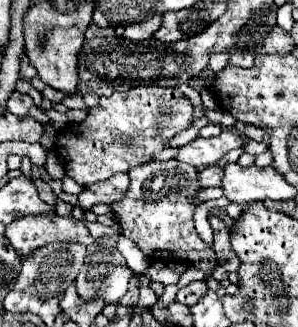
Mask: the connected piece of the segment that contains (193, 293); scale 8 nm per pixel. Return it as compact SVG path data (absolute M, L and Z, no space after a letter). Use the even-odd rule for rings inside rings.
M191 282L189 286L185 286L185 288L181 288L177 292L177 300L181 304L185 304L185 306L193 306L205 292L207 292L207 284L205 282Z

